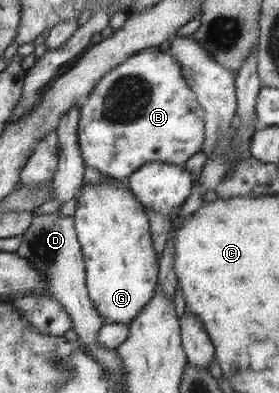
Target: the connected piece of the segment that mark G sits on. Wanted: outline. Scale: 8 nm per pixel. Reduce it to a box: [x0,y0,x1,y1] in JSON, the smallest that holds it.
[73,180,157,323]

